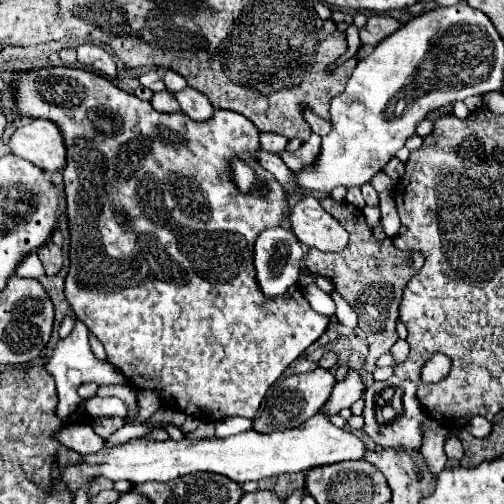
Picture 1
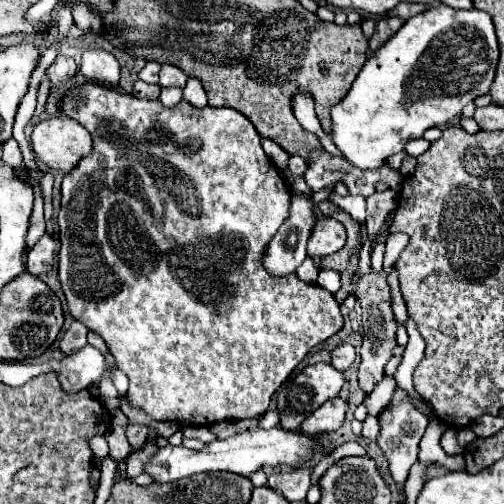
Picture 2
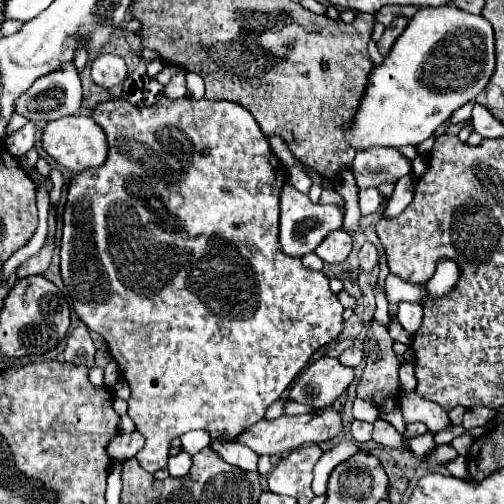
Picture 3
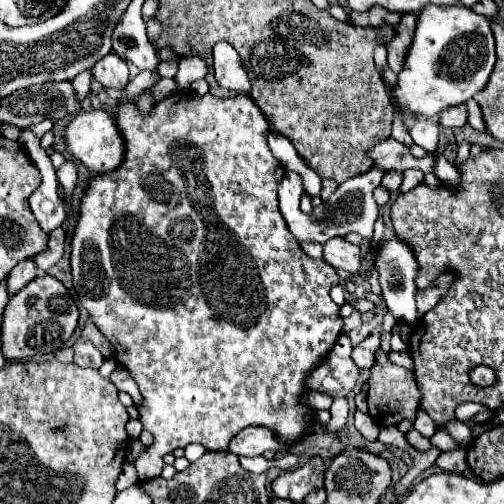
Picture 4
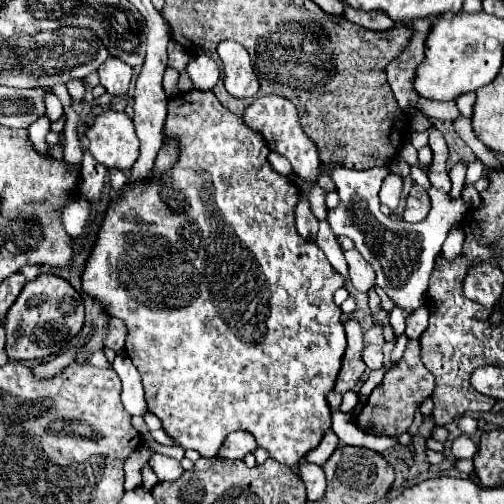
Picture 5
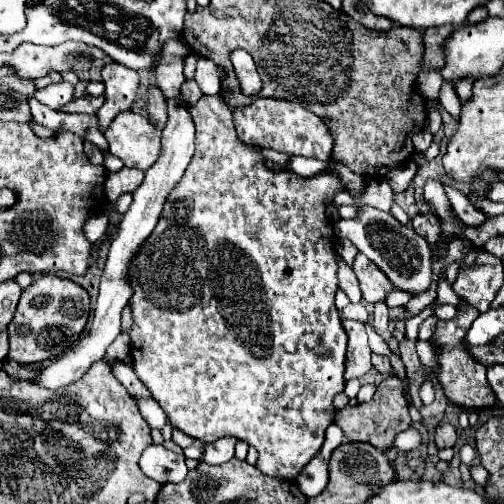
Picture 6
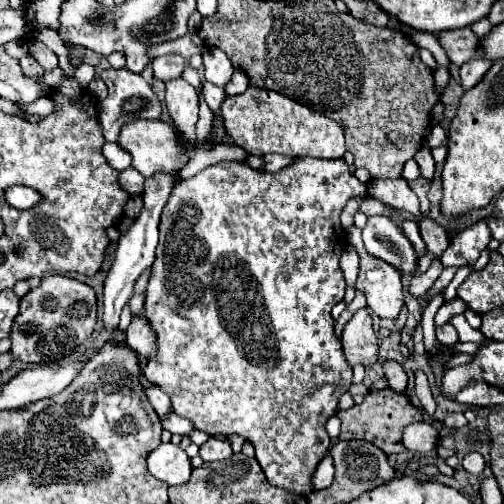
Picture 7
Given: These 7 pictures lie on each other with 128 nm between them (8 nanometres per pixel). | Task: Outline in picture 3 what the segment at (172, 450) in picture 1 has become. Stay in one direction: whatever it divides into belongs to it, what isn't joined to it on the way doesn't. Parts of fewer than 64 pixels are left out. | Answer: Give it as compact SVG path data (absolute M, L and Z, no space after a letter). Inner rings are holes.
M186 452L170 456L170 460L168 460L170 476L186 476L188 470L190 470L190 466L192 466L192 456L186 454Z

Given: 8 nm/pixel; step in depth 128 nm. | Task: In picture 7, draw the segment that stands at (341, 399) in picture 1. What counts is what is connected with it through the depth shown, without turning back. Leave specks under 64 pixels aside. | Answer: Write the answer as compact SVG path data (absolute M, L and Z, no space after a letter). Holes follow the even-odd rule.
M210 438L206 444L200 446L200 456L204 462L216 462L216 460L226 460L228 456L232 456L232 448L230 448L230 442L228 440L216 440L216 438Z

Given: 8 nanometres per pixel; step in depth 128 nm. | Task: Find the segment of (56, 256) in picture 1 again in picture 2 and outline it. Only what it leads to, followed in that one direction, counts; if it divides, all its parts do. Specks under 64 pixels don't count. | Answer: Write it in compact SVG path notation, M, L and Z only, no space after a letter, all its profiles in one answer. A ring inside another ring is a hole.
M45 233L36 246L32 248L32 252L28 252L28 262L26 262L26 272L40 276L46 274L52 268L52 262L55 258L56 240L52 234Z

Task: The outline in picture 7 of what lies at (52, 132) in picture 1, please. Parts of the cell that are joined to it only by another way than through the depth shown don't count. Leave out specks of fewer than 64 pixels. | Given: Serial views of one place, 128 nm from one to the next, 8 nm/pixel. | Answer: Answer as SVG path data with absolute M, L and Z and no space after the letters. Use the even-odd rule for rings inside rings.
M136 120L132 124L126 124L118 144L132 154L132 166L146 178L154 176L156 172L162 172L162 174L178 172L196 154L196 144L184 144L176 128L162 120Z

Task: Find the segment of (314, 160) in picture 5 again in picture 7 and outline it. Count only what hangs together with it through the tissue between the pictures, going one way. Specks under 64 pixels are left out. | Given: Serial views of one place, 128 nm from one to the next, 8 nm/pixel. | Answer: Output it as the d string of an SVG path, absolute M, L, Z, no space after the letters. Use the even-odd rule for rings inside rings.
M250 84L244 94L226 96L222 102L222 118L226 120L226 130L234 144L254 156L278 152L292 158L340 158L346 152L344 130L338 122L274 90Z

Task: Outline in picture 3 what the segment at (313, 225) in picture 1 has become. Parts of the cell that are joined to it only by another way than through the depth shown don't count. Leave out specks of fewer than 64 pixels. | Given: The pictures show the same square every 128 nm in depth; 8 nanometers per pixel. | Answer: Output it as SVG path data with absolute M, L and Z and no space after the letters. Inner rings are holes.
M332 232L332 236L324 238L324 244L316 248L316 254L328 264L344 262L352 252L352 238L348 232Z

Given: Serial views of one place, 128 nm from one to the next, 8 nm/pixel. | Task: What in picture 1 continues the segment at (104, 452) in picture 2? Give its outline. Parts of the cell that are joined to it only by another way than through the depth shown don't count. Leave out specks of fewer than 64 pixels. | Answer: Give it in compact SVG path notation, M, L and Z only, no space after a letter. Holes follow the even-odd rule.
M70 424L62 428L56 436L64 446L80 452L80 454L94 454L104 446L104 440L94 432L90 424Z

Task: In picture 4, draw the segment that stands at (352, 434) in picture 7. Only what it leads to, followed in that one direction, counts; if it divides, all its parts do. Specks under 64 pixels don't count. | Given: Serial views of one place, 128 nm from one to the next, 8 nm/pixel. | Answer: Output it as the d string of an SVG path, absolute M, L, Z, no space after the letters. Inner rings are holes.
M378 352L378 360L370 370L370 390L366 396L370 416L380 426L396 426L398 422L416 416L416 410L420 408L420 398L422 398L422 394L418 390L418 382L416 382L414 372L408 368L390 364L388 356L384 352Z

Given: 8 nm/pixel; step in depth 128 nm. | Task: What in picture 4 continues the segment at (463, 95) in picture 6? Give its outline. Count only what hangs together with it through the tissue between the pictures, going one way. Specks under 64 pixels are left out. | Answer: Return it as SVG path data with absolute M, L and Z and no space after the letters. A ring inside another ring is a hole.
M468 100L466 102L466 110L468 110L468 124L480 132L484 132L484 118L480 116L480 106L476 104L476 100Z

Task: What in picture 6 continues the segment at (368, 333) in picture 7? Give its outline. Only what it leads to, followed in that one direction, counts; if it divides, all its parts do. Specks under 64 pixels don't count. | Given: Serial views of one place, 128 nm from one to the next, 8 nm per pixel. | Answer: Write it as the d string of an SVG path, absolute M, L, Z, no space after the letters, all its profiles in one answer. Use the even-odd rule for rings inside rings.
M342 320L344 330L348 334L348 352L346 352L346 374L344 378L360 378L362 374L372 370L370 356L372 350L368 346L368 334L366 324L356 320Z

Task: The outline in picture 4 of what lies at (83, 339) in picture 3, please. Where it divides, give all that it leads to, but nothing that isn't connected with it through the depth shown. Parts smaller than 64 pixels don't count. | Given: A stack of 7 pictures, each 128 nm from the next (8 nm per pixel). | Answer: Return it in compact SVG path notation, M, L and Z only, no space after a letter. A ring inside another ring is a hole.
M78 338L72 348L74 348L74 362L78 366L86 366L86 368L100 368L102 366L104 356L90 342Z

